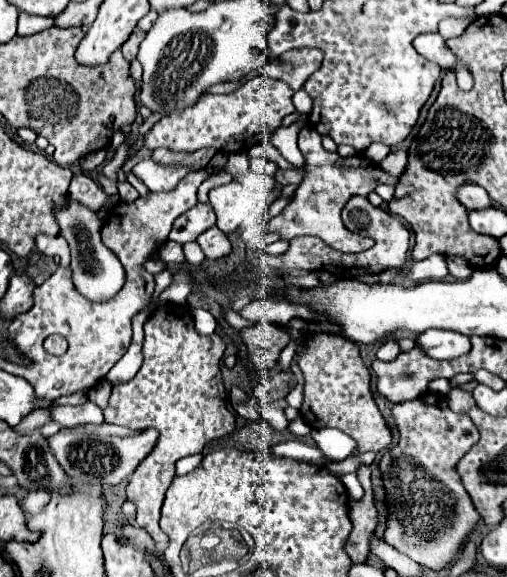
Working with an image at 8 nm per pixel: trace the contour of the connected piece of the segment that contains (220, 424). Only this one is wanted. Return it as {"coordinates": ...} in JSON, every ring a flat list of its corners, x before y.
{"coordinates":[[165,304,159,306,157,310,151,312,151,316,145,322,145,340,143,340,143,364,139,372,135,374,133,380,113,386,109,406,105,412,105,420,113,424,121,424,133,430,145,430,153,428,159,432,159,440,153,446,153,452,141,460,137,470,129,476,127,484,127,500,131,500,137,506,137,524,145,528,151,538,159,544,163,550,167,546,167,534,159,528,159,516,161,516,161,506,165,500,165,492,171,486,175,478,175,462,183,456,199,454,203,446,211,440,223,438,233,432,235,428,235,414,227,408,225,404,225,388,221,380,221,370,219,370,219,360,223,358,225,344,219,336,199,336,193,328,193,320,189,314,189,308,177,308,175,304]]}

